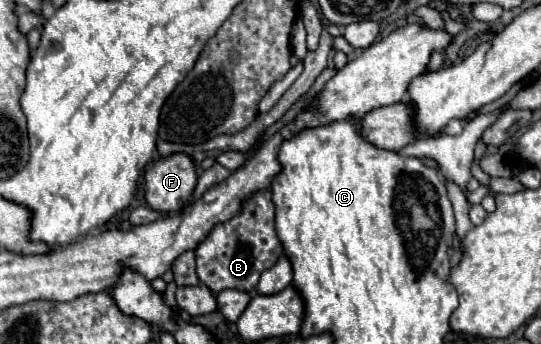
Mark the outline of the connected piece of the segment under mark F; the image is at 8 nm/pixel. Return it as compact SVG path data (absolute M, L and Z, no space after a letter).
M186 153L160 157L146 173L146 201L152 209L172 213L190 201L196 187L194 161Z

